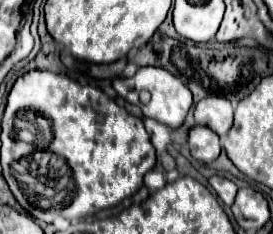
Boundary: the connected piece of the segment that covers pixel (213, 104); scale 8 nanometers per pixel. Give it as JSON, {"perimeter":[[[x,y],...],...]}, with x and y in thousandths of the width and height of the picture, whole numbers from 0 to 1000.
{"perimeter":[[[758,410],[714,453],[714,521],[817,581],[853,530],[853,453],[824,410]]]}

